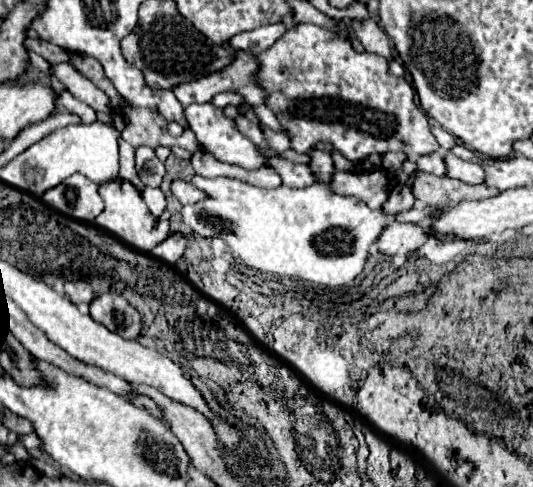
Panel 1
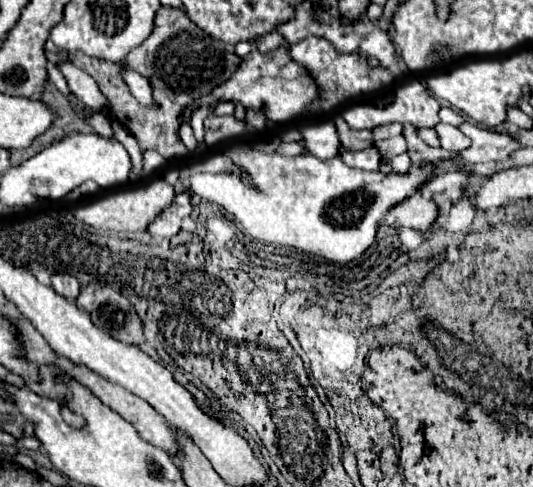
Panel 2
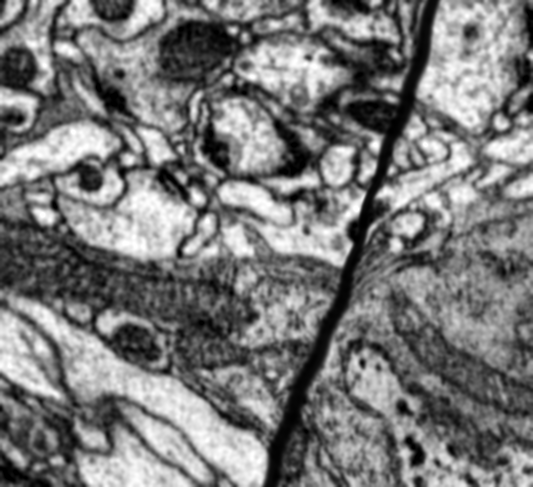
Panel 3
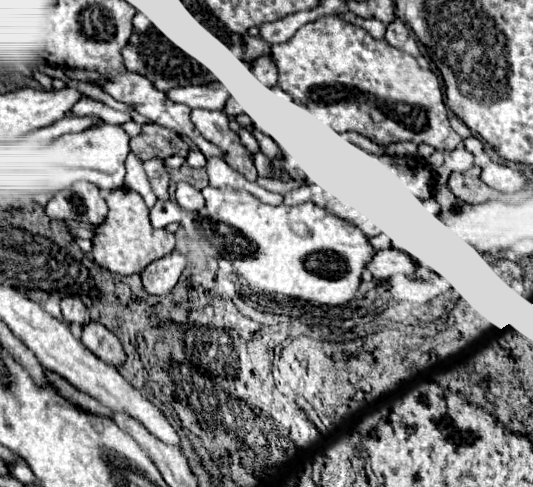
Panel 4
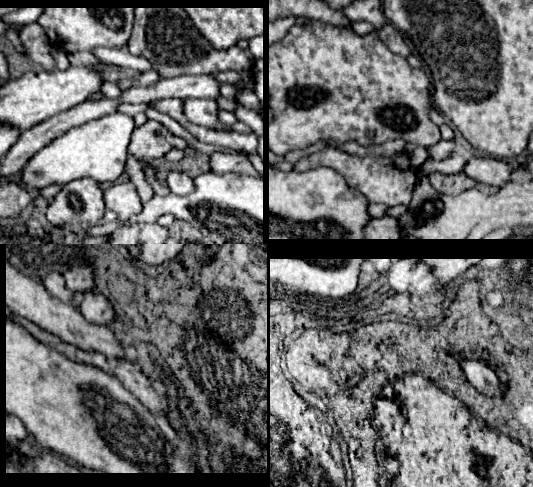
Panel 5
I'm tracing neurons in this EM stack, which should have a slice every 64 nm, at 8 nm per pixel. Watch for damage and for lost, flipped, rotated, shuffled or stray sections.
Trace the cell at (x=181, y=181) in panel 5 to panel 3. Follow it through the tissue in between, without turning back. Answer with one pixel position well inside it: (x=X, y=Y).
(x=238, y=193)

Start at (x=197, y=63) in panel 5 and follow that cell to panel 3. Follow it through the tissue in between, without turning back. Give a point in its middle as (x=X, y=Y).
(x=150, y=77)

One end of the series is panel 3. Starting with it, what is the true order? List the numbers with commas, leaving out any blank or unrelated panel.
3, 2, 1, 4, 5

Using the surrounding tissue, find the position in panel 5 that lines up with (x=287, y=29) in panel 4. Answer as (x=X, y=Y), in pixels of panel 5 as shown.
(x=274, y=28)

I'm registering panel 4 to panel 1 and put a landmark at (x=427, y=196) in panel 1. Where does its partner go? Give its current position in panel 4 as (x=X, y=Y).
(x=456, y=192)

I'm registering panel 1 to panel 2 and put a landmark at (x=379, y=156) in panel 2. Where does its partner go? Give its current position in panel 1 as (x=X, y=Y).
(x=380, y=184)

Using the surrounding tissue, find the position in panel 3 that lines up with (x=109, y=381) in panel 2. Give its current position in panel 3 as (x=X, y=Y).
(x=126, y=397)

